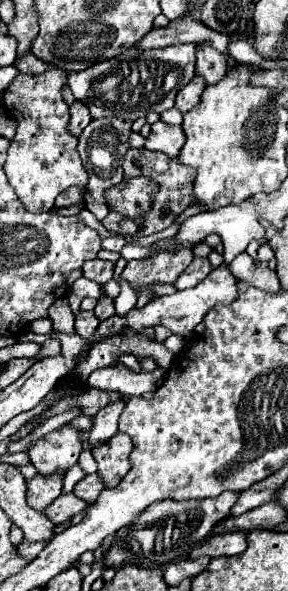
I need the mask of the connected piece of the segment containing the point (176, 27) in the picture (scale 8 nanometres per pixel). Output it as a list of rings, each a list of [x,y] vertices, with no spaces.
[[[181,17],[171,21],[167,27],[163,29],[153,29],[147,37],[143,37],[141,43],[137,43],[137,47],[167,47],[173,43],[201,43],[201,41],[209,41],[219,53],[227,53],[227,45],[229,45],[229,37],[223,33],[217,33],[209,27],[205,27],[201,21],[195,21],[193,17]]]

